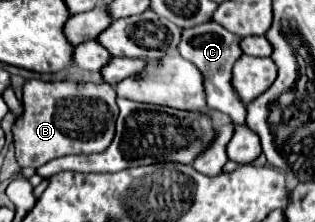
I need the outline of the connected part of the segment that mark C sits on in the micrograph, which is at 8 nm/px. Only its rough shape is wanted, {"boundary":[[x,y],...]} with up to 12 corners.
{"boundary":[[215,21],[183,29],[177,51],[203,73],[207,105],[245,125],[231,89],[239,39]]}

